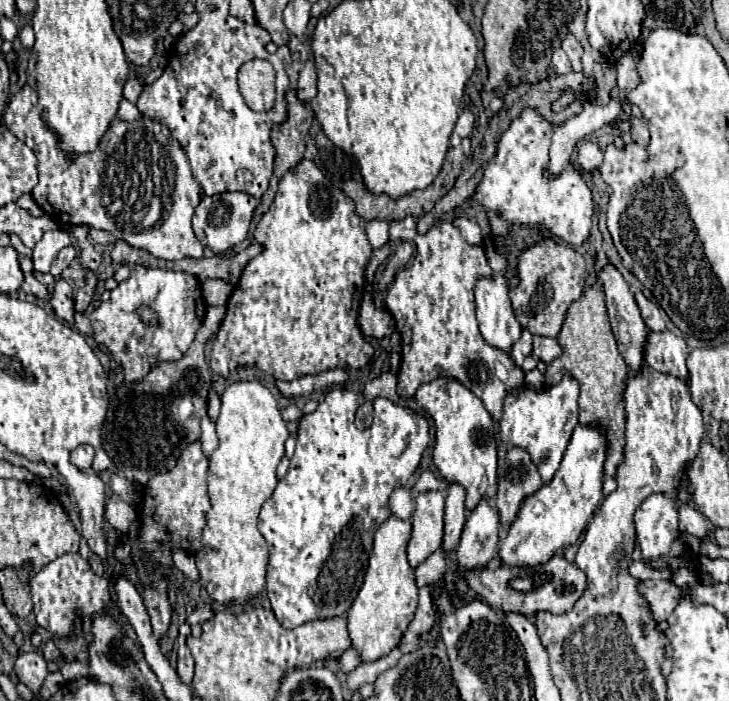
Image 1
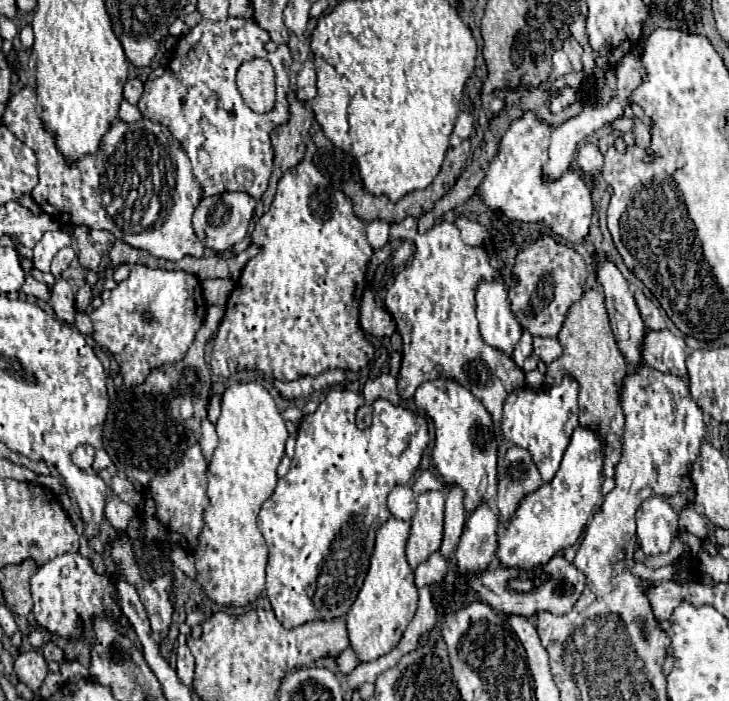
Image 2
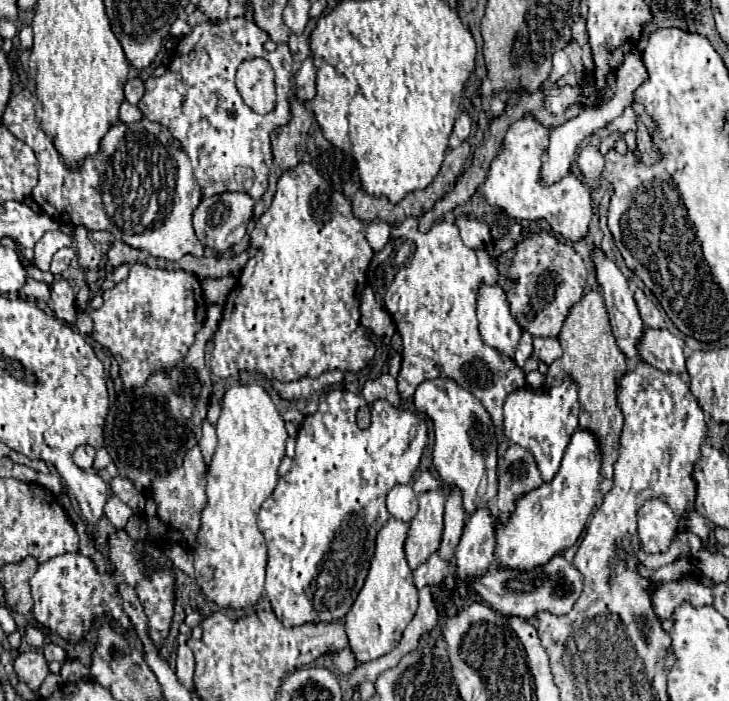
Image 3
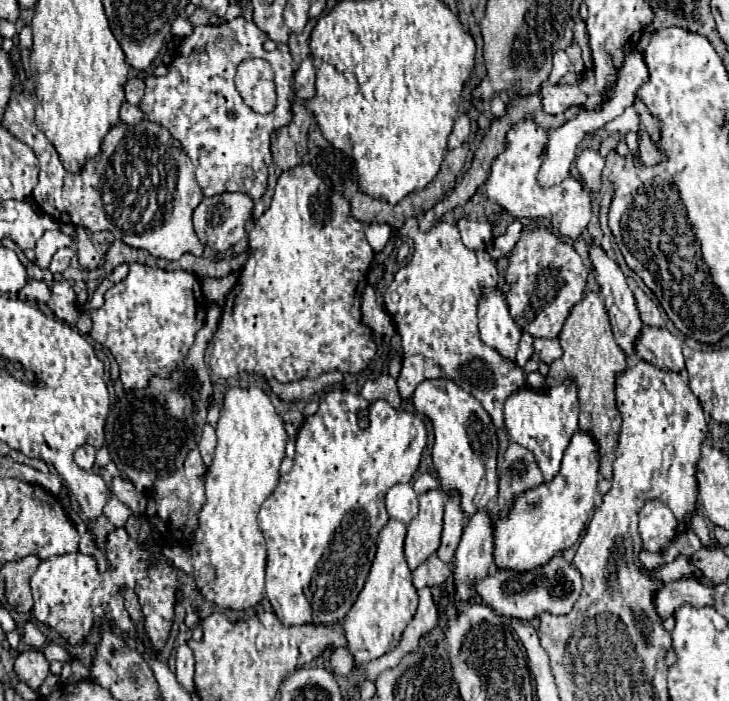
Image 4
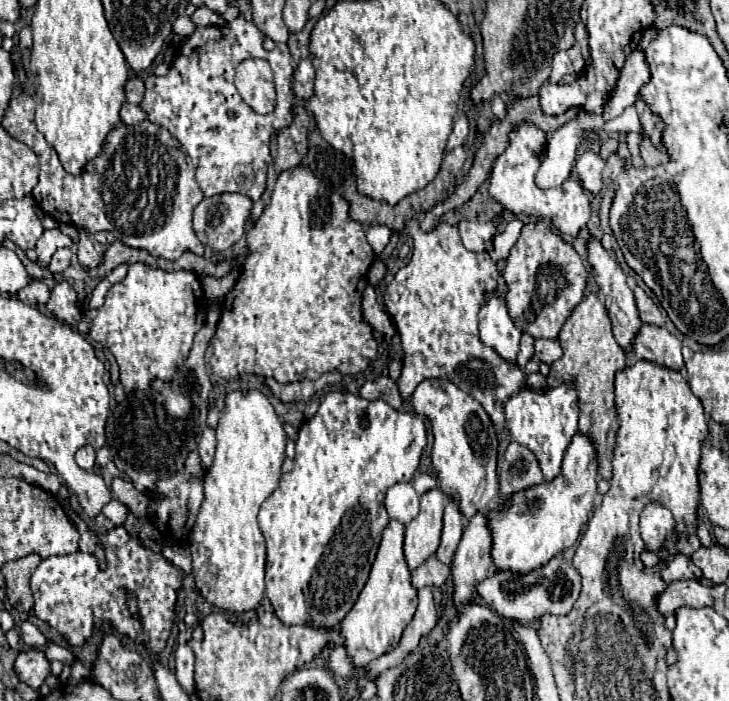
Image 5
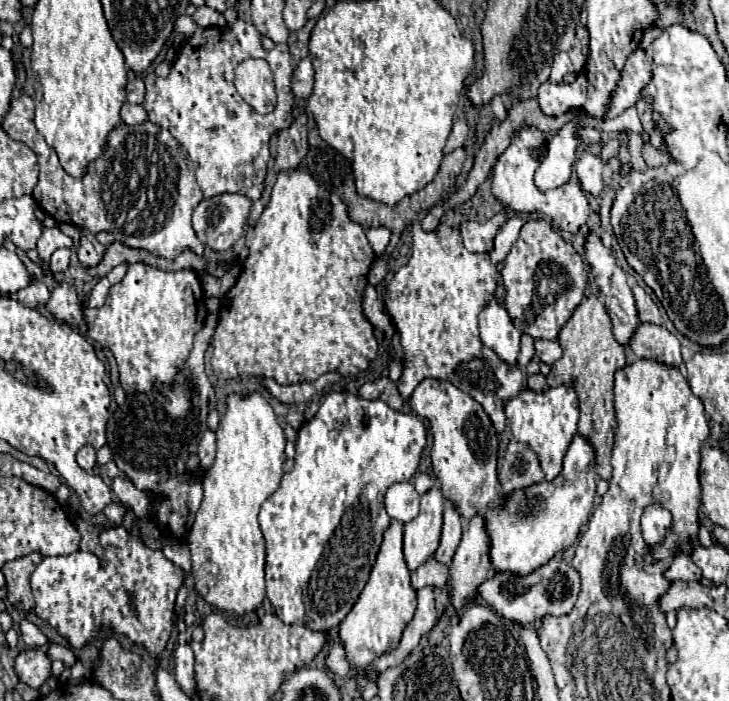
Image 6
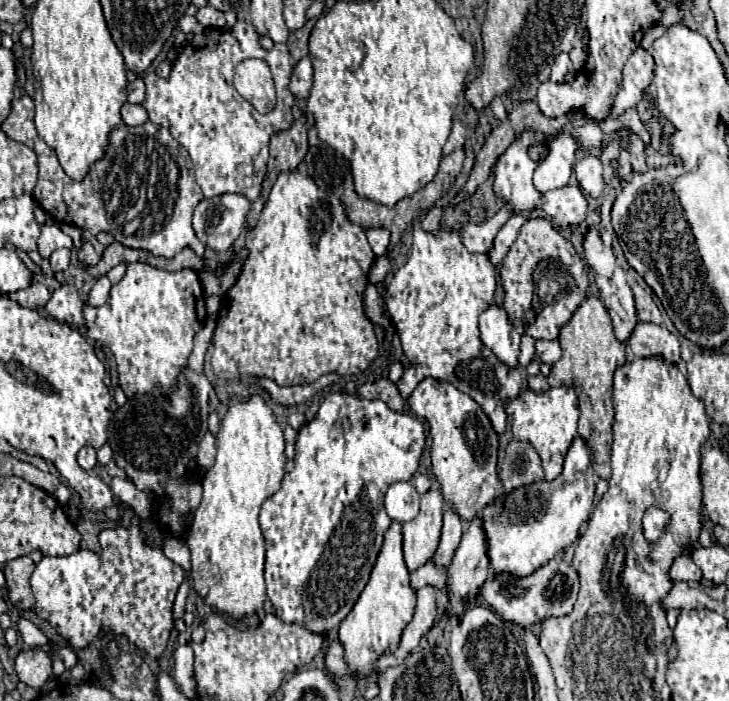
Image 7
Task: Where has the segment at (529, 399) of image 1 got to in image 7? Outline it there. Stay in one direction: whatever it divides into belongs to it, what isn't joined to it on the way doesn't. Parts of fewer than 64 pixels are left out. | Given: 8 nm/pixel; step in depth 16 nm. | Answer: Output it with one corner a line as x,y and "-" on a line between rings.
568,386
550,388
548,392
522,392
512,404
508,404
508,418
512,420
512,432
516,440
530,442
542,458
542,466
546,472
546,480
554,480
562,472
564,456
576,438
576,424
578,424
578,398
576,392

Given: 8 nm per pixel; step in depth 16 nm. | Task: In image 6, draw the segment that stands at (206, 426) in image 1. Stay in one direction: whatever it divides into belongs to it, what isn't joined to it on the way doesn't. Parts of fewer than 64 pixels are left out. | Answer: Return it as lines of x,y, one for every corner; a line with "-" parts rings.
208,430
198,446
198,460
200,460
200,468
208,470
212,466
212,460
216,456
216,436

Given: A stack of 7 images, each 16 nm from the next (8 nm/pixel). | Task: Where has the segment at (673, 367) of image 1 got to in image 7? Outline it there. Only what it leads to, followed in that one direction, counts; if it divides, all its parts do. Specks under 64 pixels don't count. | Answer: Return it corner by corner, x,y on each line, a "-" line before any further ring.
638,322
626,344
634,352
636,358
660,354
668,362
680,360
680,344
678,344
676,336
658,324

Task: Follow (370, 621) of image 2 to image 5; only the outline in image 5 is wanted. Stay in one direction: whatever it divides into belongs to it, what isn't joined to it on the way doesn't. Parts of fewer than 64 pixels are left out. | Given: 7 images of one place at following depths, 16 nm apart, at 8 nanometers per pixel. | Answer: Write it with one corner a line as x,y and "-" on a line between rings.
390,520
388,528
382,532
382,542
372,564
372,572
368,576
368,584
360,592
356,604
348,612
348,616
340,622
340,634
344,638
344,648
354,668
366,668
374,658
392,652
404,628
412,620
418,604
416,590
410,582
410,570
404,560
404,524

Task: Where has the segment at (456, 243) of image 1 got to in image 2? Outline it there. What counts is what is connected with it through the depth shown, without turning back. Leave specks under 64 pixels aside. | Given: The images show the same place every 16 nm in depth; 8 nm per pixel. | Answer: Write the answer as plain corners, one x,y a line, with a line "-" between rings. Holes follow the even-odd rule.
440,222
440,224
432,226
426,234
416,234
414,246
416,246
416,252
414,252
410,264
400,268
400,272
394,276
394,282
390,284
386,298
384,298
386,308
390,304
388,310
396,322
396,330
402,338
402,348
404,348
401,353
400,374
398,374
398,394
406,400
406,398
412,398
416,388
426,380
452,378
460,386
470,390
490,412
494,424
500,426
504,396
508,396
508,392
524,386
524,372
516,364
512,364
512,358
508,358
500,350
488,346
478,332
476,298
474,298
476,288
478,288
480,280
494,282
496,270
490,266
490,258
488,258
486,250
466,246
460,238
460,230
450,222
-
498,368
502,368
506,372
506,378
500,378
496,374

